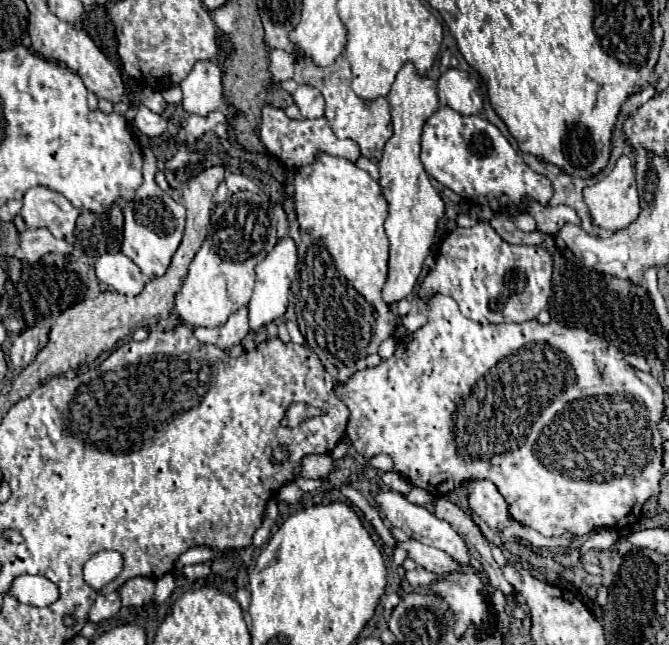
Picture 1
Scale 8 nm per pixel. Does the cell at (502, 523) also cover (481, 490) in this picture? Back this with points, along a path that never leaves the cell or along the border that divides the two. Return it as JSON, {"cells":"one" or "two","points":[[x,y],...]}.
{"cells":"one","points":[[482,503]]}

